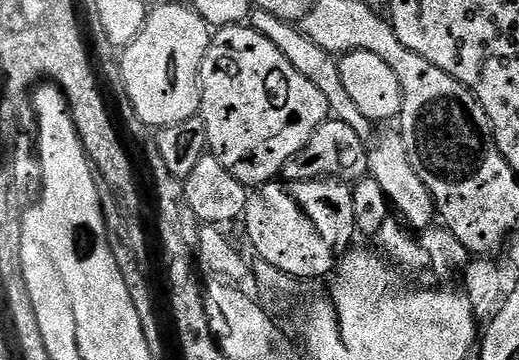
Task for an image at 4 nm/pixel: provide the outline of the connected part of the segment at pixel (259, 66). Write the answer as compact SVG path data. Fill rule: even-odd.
M245 23L222 25L212 34L201 64L200 82L199 116L205 125L208 152L247 187L264 185L266 181L274 180L287 159L294 157L330 116L323 91L319 91L311 79L295 71L283 51L271 43L271 39Z

